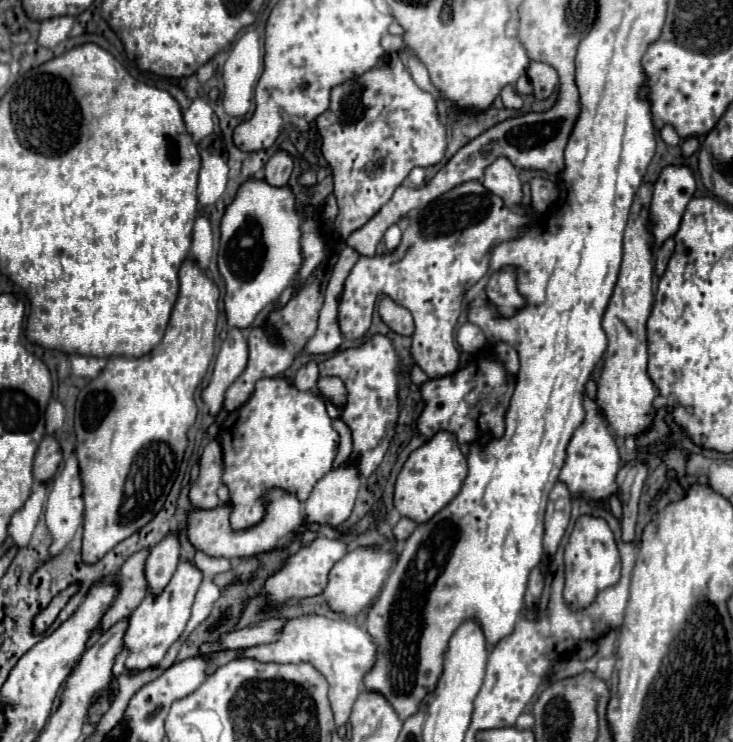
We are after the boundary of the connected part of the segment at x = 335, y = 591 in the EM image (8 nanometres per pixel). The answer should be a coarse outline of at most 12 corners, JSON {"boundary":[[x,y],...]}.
{"boundary":[[356,548],[322,592],[330,610],[358,616],[378,596],[394,552]]}

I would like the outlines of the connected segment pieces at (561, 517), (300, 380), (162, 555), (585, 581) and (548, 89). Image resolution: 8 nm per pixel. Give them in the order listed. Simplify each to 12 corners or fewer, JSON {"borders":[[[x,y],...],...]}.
{"borders":[[[558,482],[544,518],[544,556],[556,554],[570,522],[570,492]],[[316,362],[302,366],[294,378],[298,390],[314,390],[318,382]],[[168,534],[144,566],[148,592],[164,592],[176,572],[180,544]],[[580,516],[564,550],[564,598],[588,606],[620,578],[614,536]],[[530,62],[534,96],[546,100],[558,84],[550,64]]]}

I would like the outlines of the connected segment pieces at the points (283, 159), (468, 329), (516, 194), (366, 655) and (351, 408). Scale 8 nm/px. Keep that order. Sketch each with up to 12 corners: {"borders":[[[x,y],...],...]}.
{"borders":[[[276,152],[264,166],[264,182],[286,186],[294,162]],[[476,324],[460,326],[456,340],[462,352],[474,354],[486,344]],[[494,160],[480,180],[508,206],[522,200],[518,170]],[[308,614],[242,656],[310,662],[348,722],[376,646],[350,620]],[[372,336],[320,362],[348,388],[348,464],[368,478],[398,420],[396,356]]]}

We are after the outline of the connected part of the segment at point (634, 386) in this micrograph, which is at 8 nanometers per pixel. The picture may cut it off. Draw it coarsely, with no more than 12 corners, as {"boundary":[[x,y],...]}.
{"boundary":[[652,186],[624,230],[596,404],[618,438],[652,428]]}

